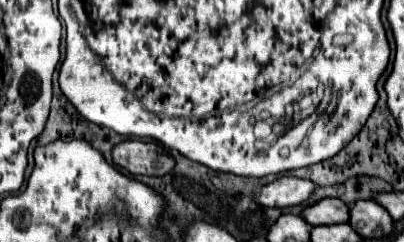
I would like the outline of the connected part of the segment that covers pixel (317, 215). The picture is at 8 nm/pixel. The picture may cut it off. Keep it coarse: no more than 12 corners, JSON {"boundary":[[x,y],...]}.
{"boundary":[[320,199],[302,211],[310,225],[348,221],[348,205]]}

